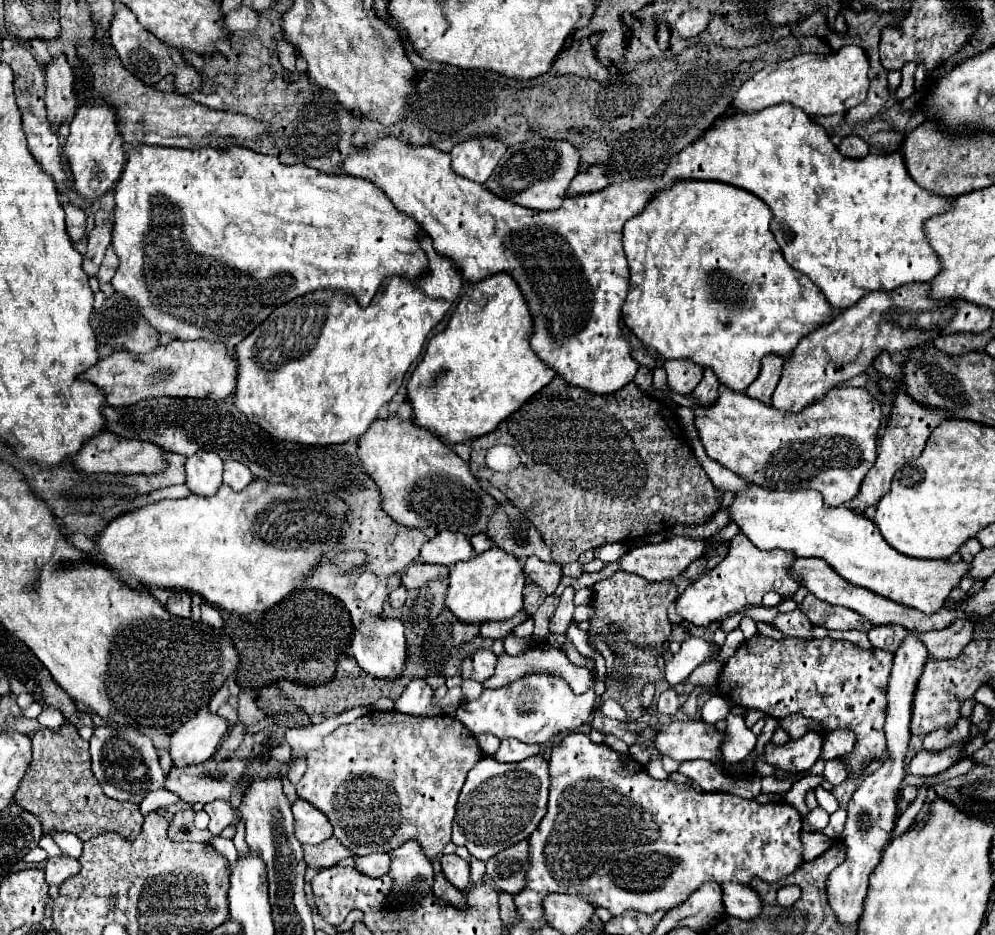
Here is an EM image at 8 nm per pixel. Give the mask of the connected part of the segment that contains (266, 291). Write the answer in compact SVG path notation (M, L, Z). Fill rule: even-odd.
M142 145L140 149L126 147L128 163L120 177L120 185L116 187L116 219L114 219L114 251L120 259L120 267L112 277L112 285L118 293L134 299L136 307L148 315L154 327L160 333L174 333L178 339L208 339L208 341L224 341L228 349L234 349L244 337L248 337L256 325L260 325L276 307L282 303L300 297L308 291L316 289L340 289L352 293L360 305L368 305L376 295L382 279L400 275L408 279L416 279L426 269L426 255L416 243L416 233L422 229L416 221L400 213L392 201L376 189L366 179L350 177L350 175L326 175L308 165L282 165L272 155L254 153L244 147L230 147L218 153L214 147L202 149L174 149L174 147L152 147Z

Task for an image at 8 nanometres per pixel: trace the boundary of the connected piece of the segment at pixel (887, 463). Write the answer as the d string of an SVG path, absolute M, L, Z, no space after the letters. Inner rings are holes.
M898 393L896 399L894 399L894 405L892 405L892 411L890 411L890 417L886 421L886 429L882 431L880 439L878 439L878 457L876 457L876 463L874 467L866 473L864 481L862 481L862 487L860 487L860 493L846 503L846 507L850 509L856 509L860 513L864 513L868 507L876 507L880 497L884 493L888 493L890 489L890 483L892 483L892 477L894 473L906 465L908 461L920 457L930 433L936 429L936 425L940 421L944 421L948 415L944 411L938 411L938 409L930 409L930 407L924 407L920 403L916 403L912 397L908 397L906 393Z

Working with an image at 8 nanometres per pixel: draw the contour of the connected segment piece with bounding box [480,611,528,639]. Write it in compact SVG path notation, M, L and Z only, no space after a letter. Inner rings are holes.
M522 611L516 613L512 619L508 621L486 621L484 625L480 625L480 637L484 639L502 639L504 635L508 635L518 623L522 623L528 615L524 615Z

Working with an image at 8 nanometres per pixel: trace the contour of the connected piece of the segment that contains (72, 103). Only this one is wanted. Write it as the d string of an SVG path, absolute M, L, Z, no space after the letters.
M66 57L54 59L46 67L46 109L48 123L56 133L58 127L74 117L76 111L76 95L74 95L74 73L66 61Z

